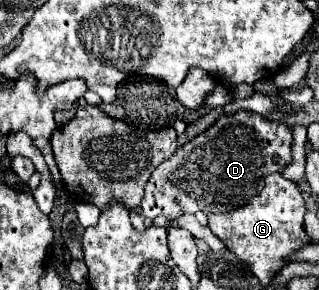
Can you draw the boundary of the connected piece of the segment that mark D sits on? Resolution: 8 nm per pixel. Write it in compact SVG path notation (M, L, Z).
M238 110L220 116L210 130L180 146L152 172L140 202L142 216L154 220L156 216L178 218L198 210L204 214L232 212L264 188L266 174L282 172L292 162L290 142L292 130L286 124L264 120L256 112Z

